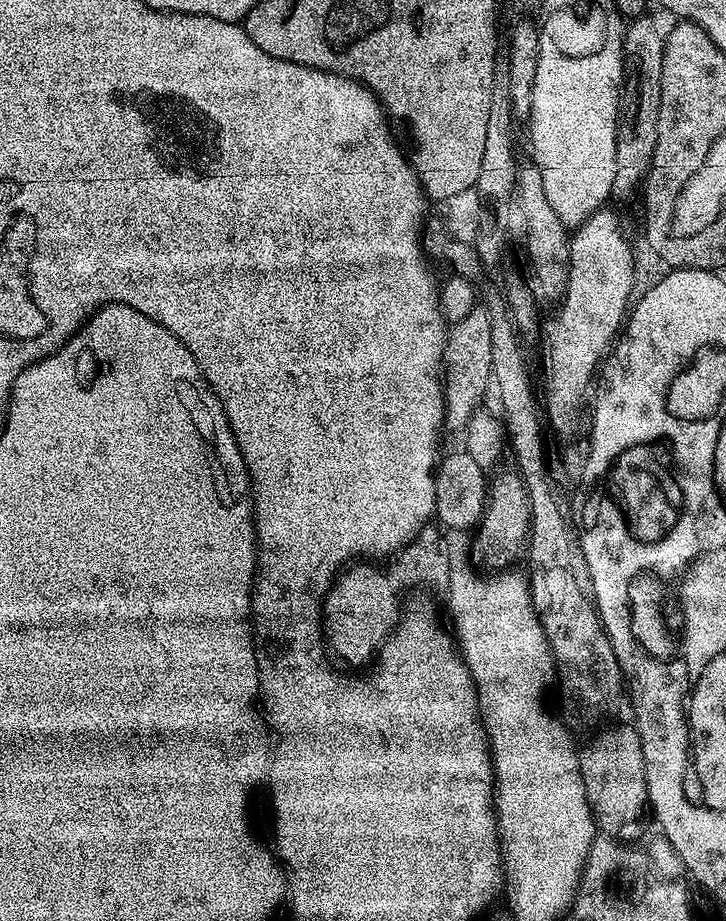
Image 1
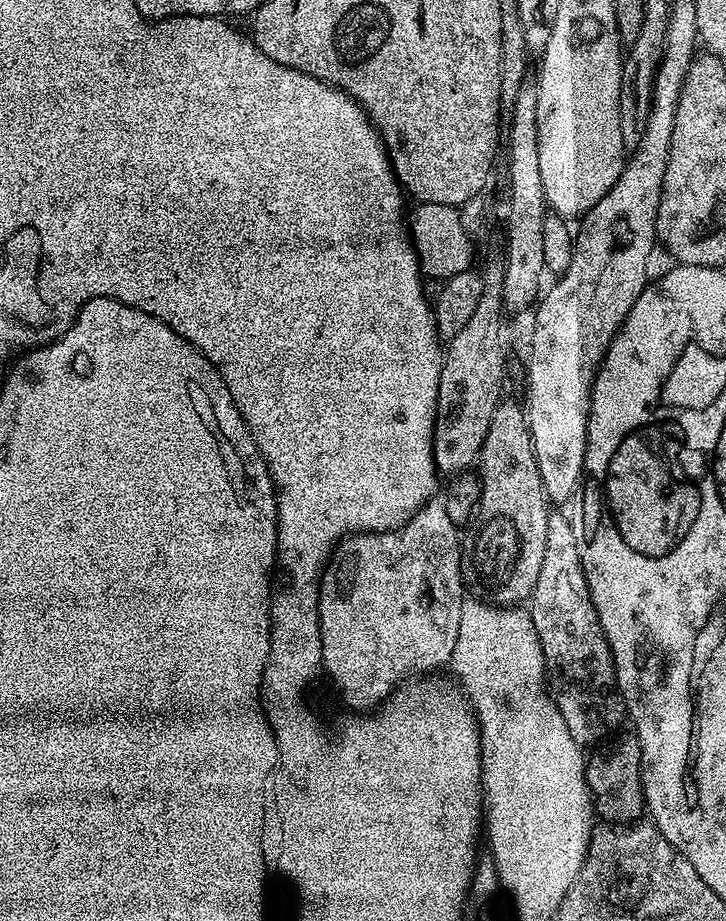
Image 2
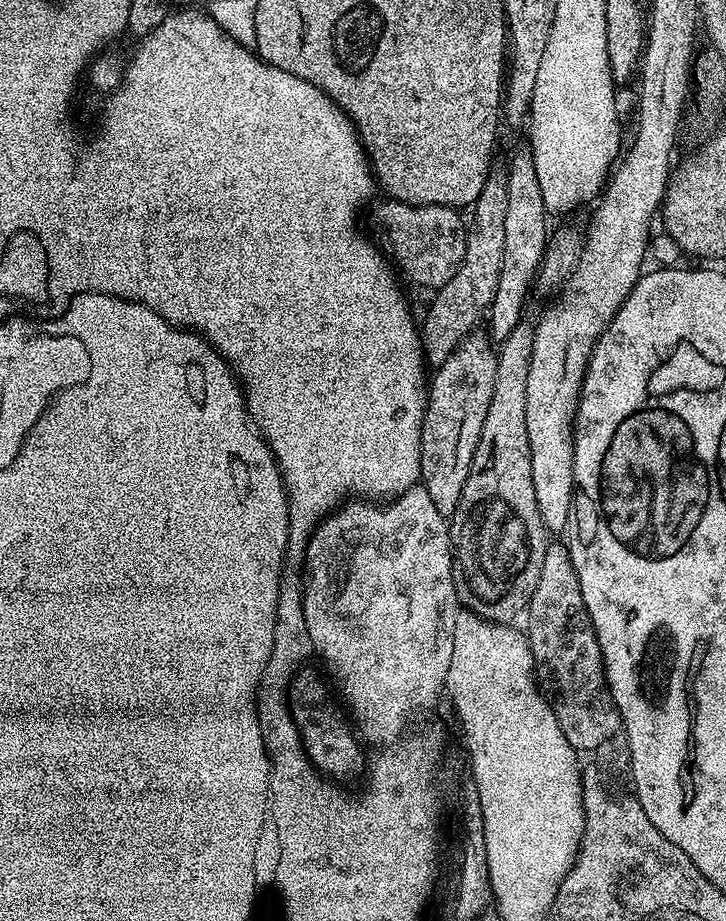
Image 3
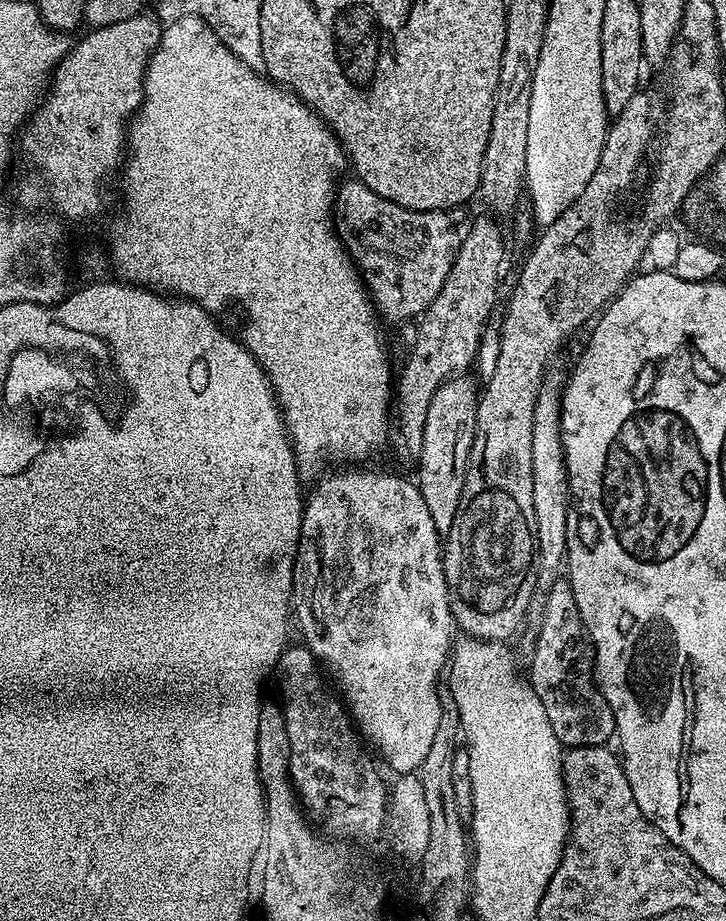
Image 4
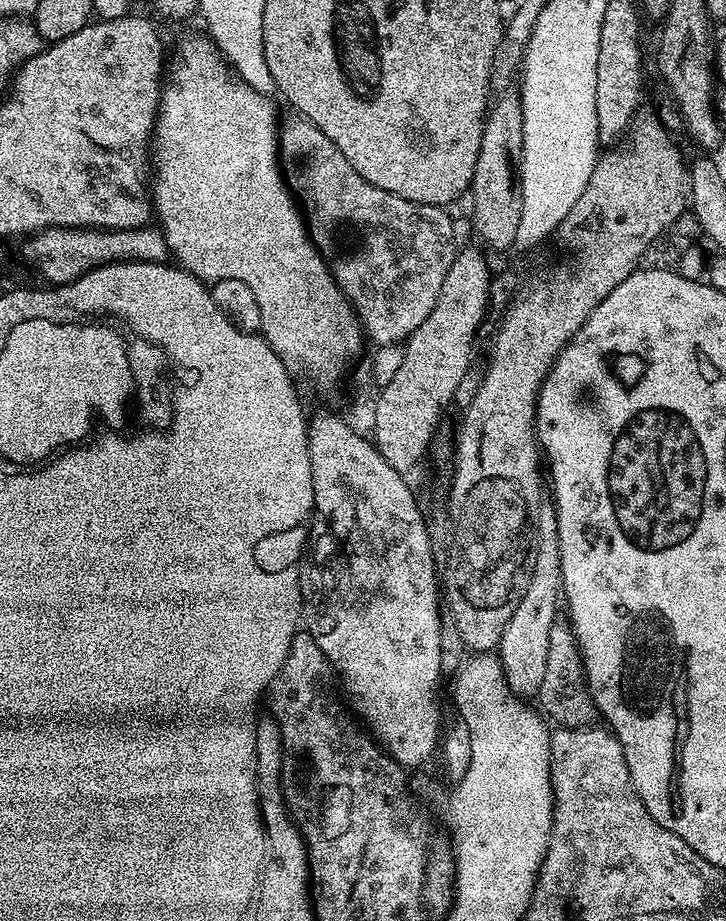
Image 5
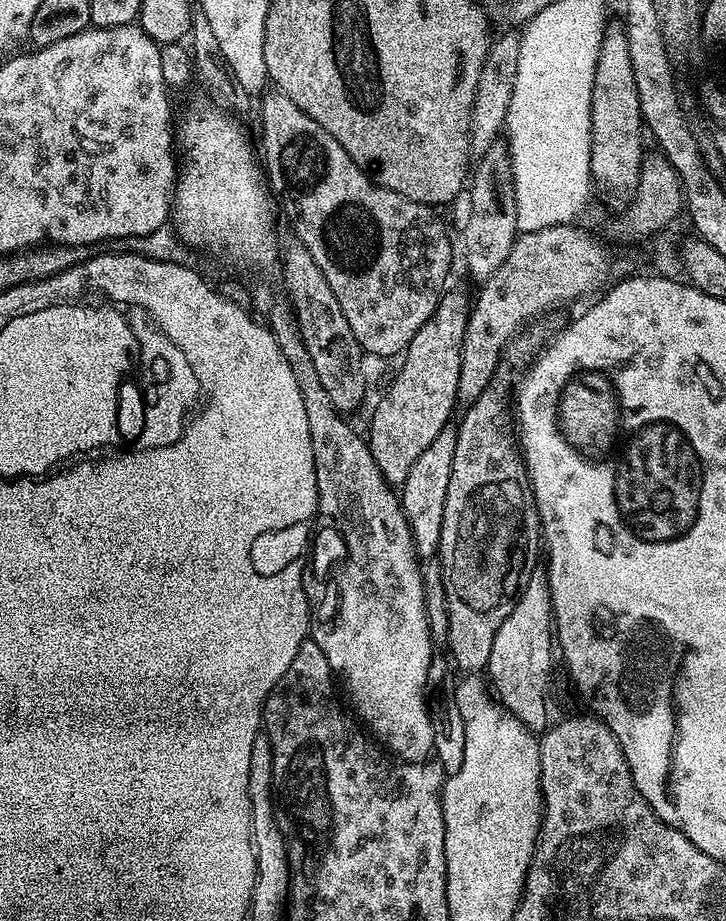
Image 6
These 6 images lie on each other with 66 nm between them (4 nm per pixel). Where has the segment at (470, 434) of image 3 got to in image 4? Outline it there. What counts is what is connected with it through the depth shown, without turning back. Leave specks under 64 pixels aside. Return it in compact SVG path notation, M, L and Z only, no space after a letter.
M458 374L435 391L430 406L427 407L422 449L416 459L416 485L425 499L434 528L438 530L442 540L449 536L454 515L457 514L462 486L465 484L466 462L469 461L470 446L473 445L474 430L477 426L479 393L477 381L473 377Z

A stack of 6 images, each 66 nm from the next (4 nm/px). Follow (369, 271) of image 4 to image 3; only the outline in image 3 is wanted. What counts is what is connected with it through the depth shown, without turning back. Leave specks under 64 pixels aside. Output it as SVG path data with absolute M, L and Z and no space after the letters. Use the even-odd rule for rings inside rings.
M391 198L376 208L376 224L384 235L383 247L394 265L395 271L420 288L441 288L456 273L464 257L464 247L455 241L466 229L459 211L437 204L401 204ZM440 236L448 236L449 242L440 242ZM388 247L388 248L387 248ZM392 255L392 256L391 256ZM404 275L404 276L403 276Z

